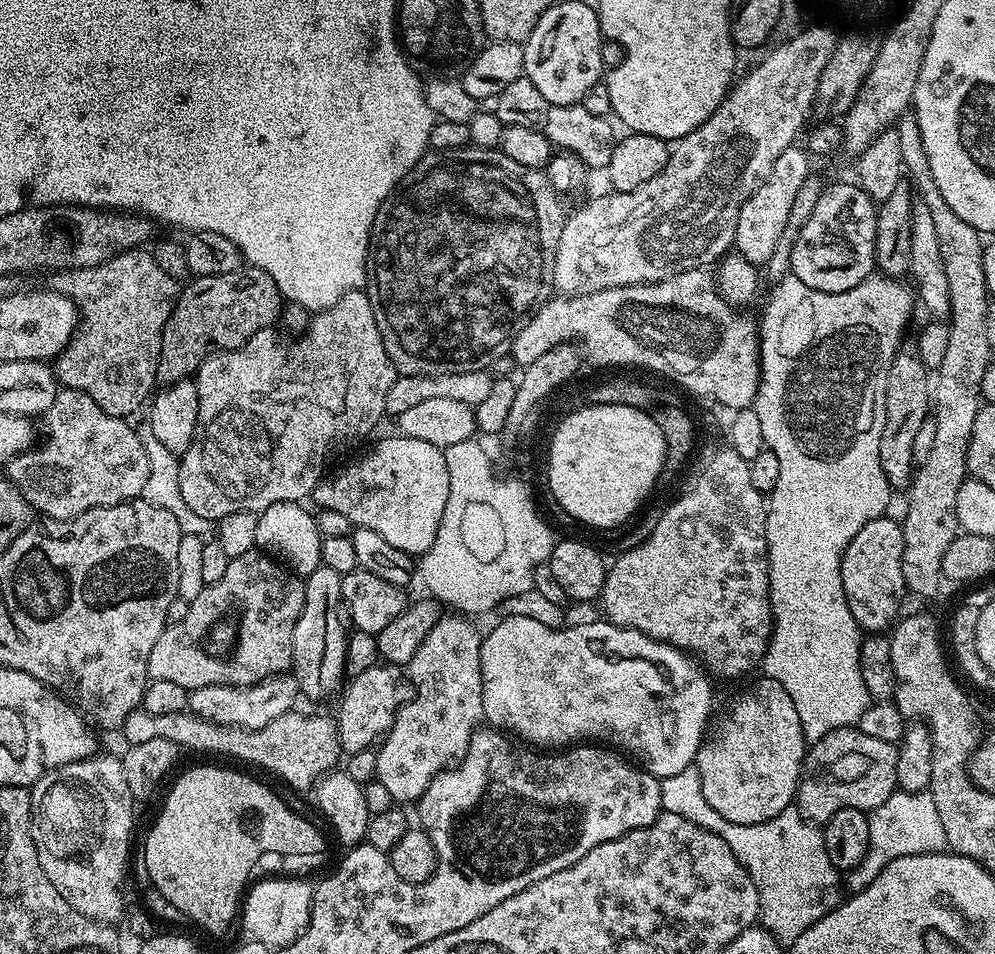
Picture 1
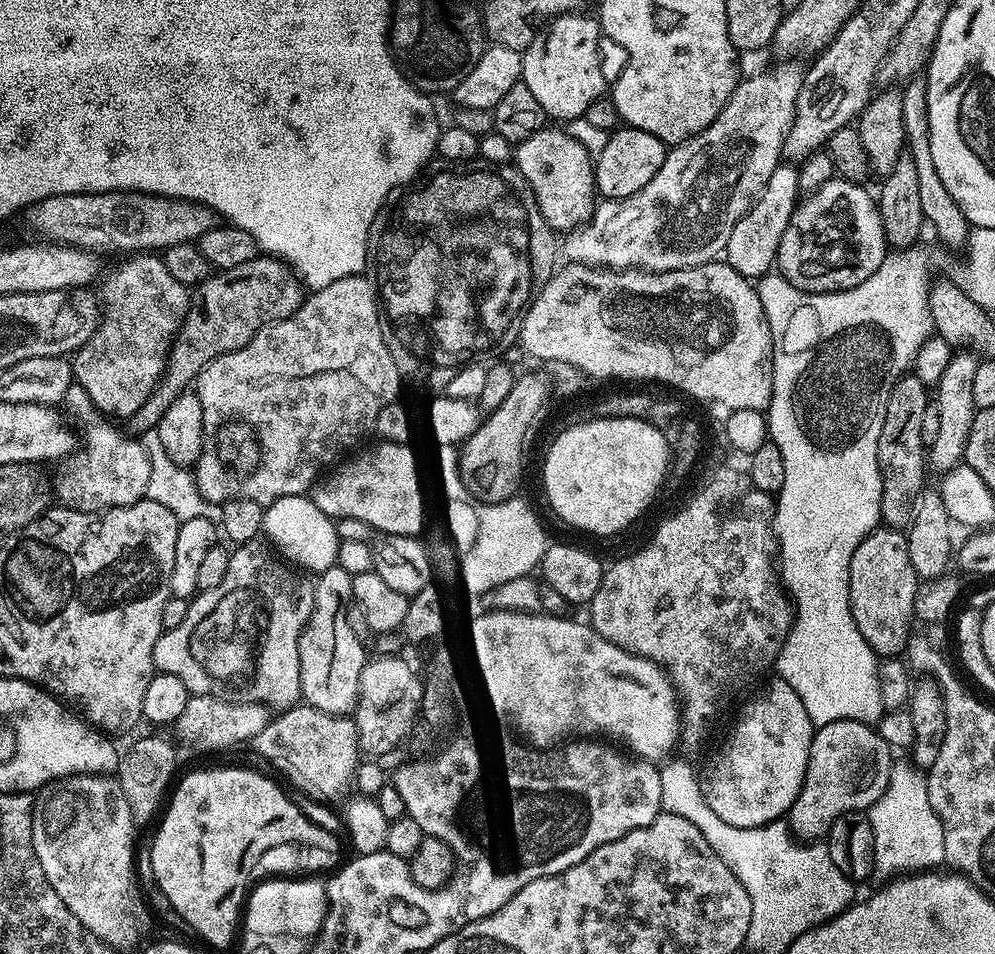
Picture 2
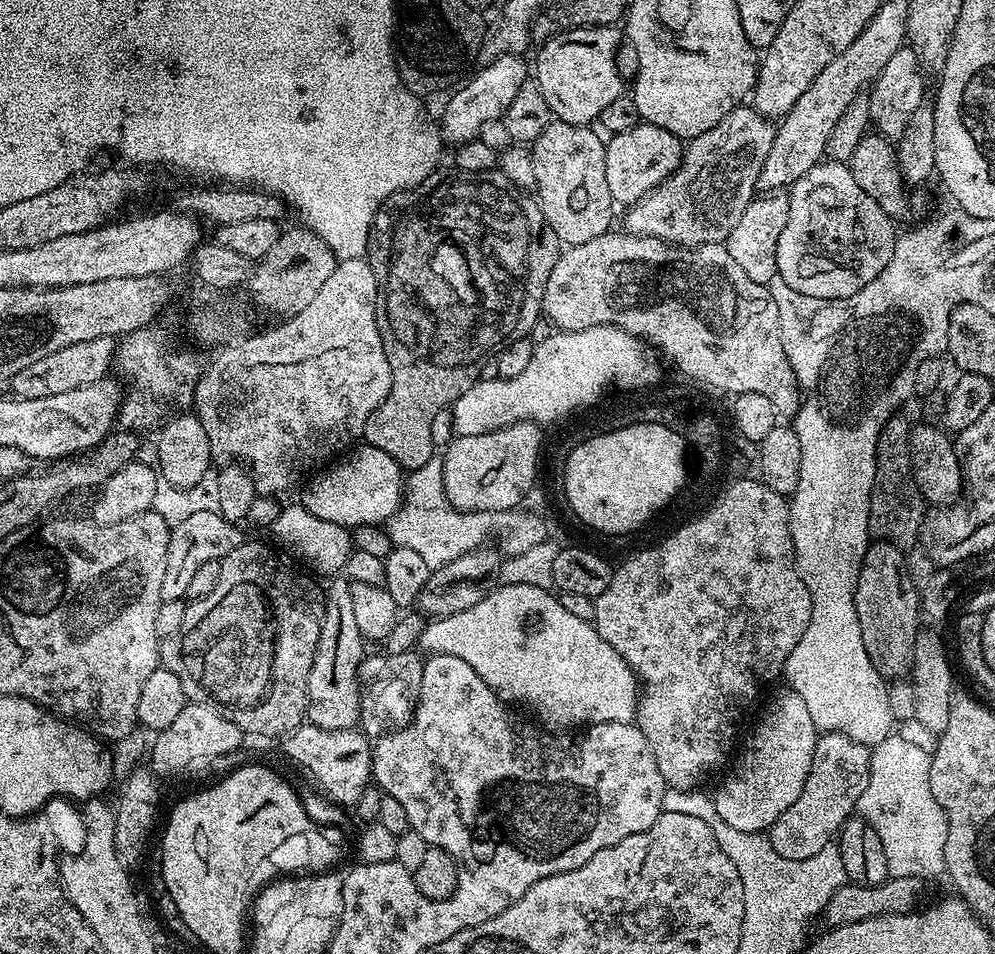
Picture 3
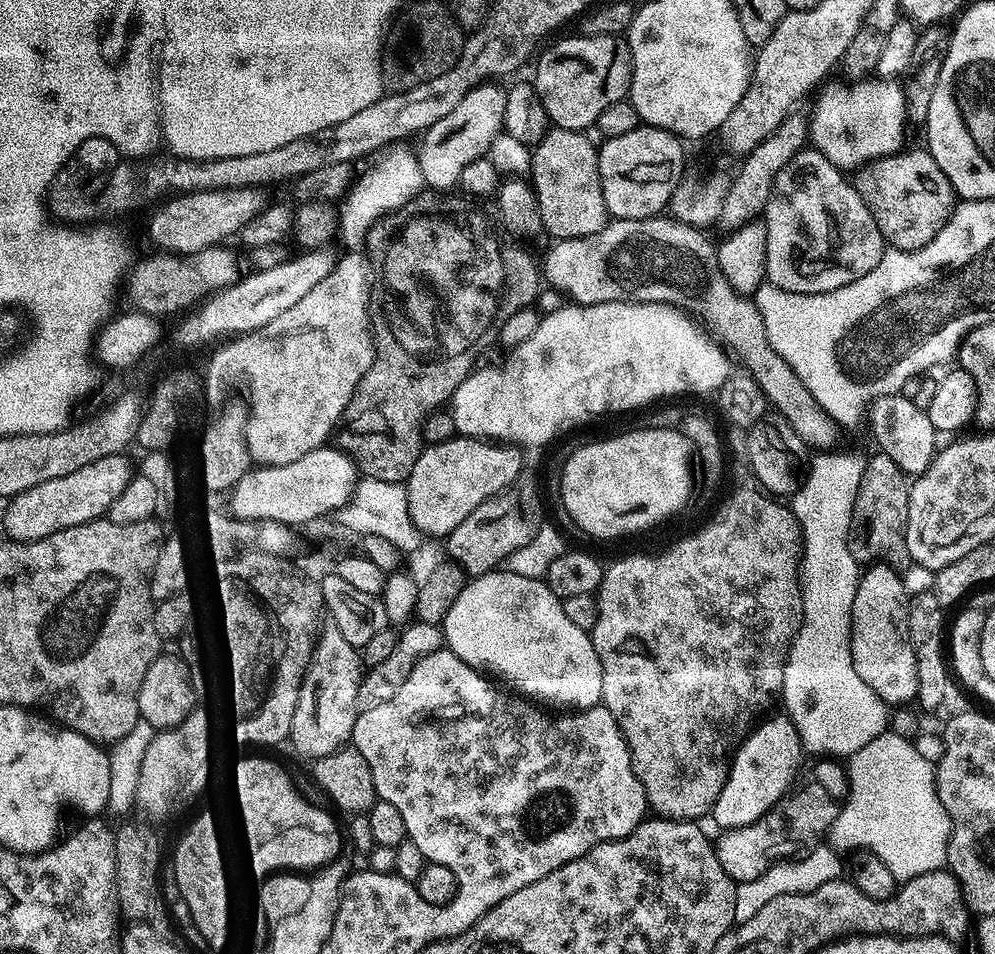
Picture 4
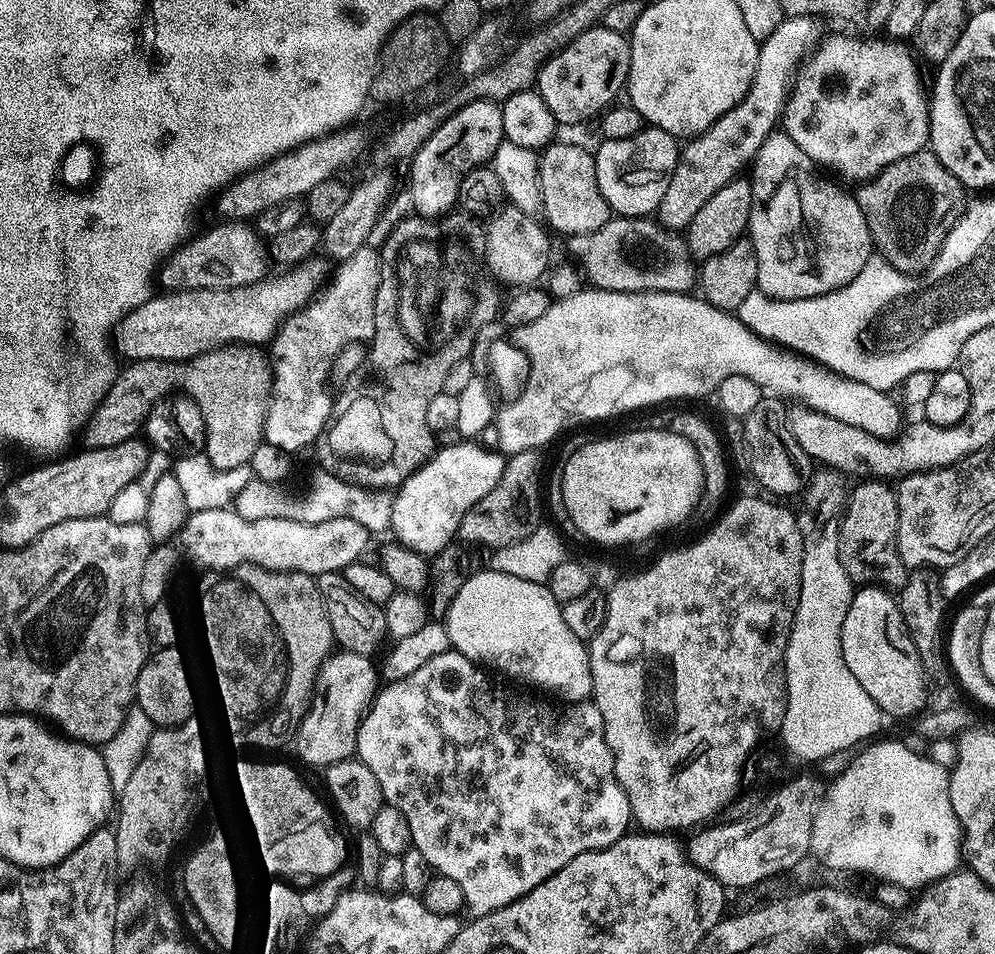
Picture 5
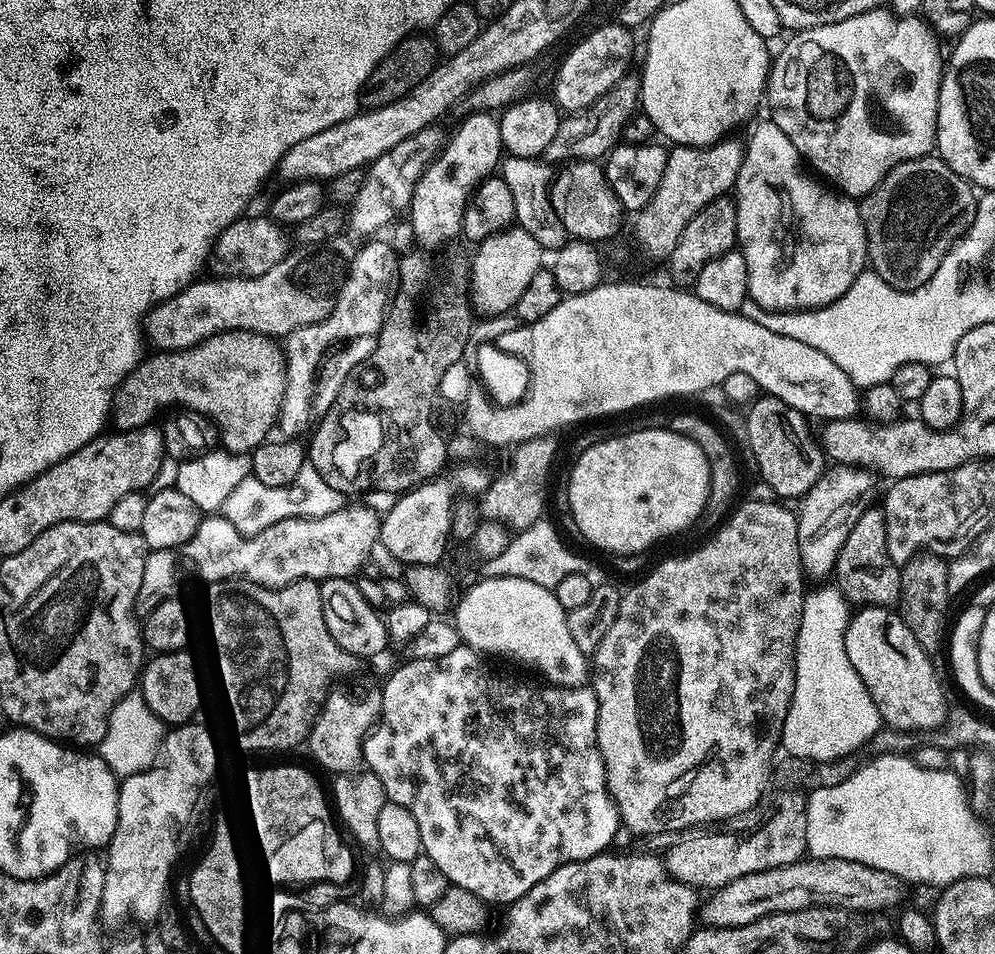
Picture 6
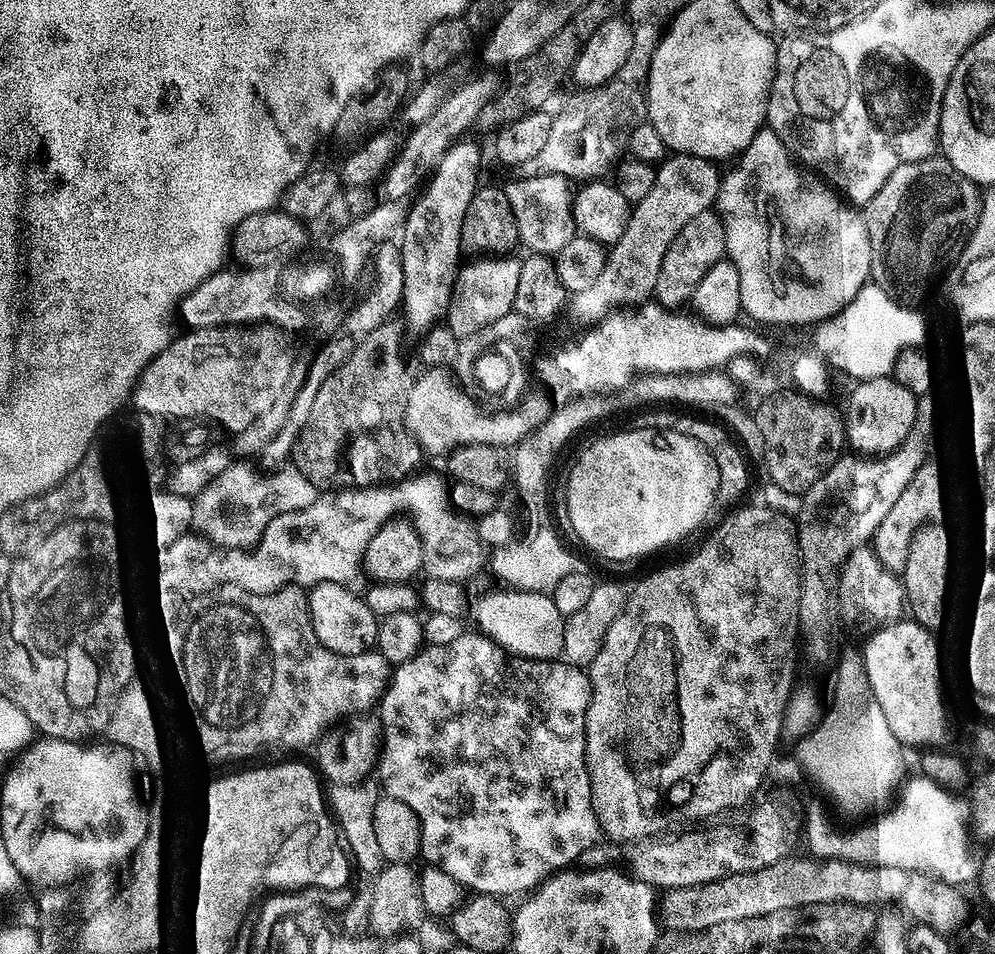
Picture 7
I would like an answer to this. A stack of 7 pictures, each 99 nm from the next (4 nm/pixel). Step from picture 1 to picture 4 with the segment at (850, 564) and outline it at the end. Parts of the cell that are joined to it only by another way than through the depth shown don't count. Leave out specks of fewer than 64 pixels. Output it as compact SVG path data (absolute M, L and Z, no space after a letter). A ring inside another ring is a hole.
M872 562L861 571L858 590L854 594L852 611L852 661L858 678L878 694L878 698L889 706L908 706L916 699L918 690L918 666L915 650L911 646L910 630L907 629L910 593L904 585L905 577L889 564Z

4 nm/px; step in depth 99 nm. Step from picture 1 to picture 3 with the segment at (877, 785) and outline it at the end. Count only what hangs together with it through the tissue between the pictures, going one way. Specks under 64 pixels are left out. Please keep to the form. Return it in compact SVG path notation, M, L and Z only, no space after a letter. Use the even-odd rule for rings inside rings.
M846 734L817 735L810 774L806 774L802 794L798 794L798 799L786 811L778 814L766 832L772 848L782 854L782 858L814 858L818 850L837 839L843 825L857 811L862 790L866 790L871 757L869 745L854 742L854 738L846 738Z

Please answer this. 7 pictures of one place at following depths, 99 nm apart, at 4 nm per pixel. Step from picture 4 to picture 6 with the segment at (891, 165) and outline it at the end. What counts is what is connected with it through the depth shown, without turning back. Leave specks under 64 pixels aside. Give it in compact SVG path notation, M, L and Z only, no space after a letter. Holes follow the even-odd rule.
M929 154L894 166L886 178L882 178L880 185L859 201L860 216L868 216L868 222L864 225L868 239L868 258L876 256L871 267L874 269L880 264L875 271L886 283L896 288L907 290L925 284L934 270L938 270L942 258L952 249L952 245L968 231L976 216L977 189L969 181L963 180L946 161L936 164L939 158L939 155Z

